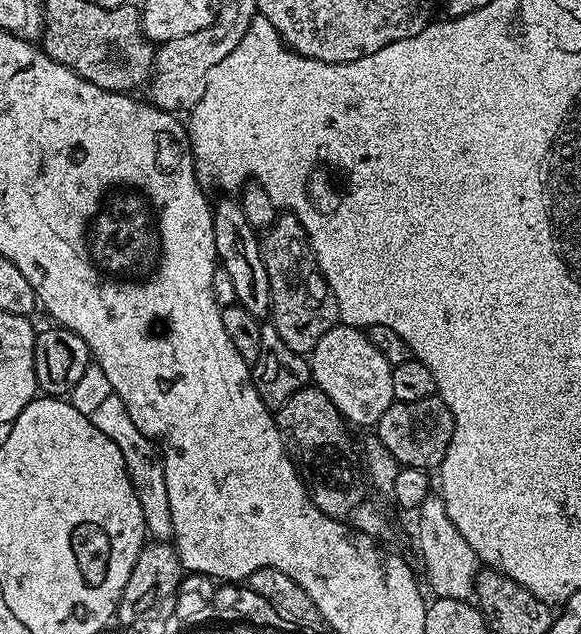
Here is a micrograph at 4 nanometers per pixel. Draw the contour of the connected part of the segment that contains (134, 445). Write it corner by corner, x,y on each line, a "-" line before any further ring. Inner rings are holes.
113,393
107,396
89,411
89,417
117,449
121,449
121,457
125,457
125,469
131,478
137,501
141,504
141,513
145,517
147,535
155,541
167,541
173,536
173,512
169,509
169,489
165,489
165,469
160,448
137,425
133,425
133,417
129,417
129,409
121,397

